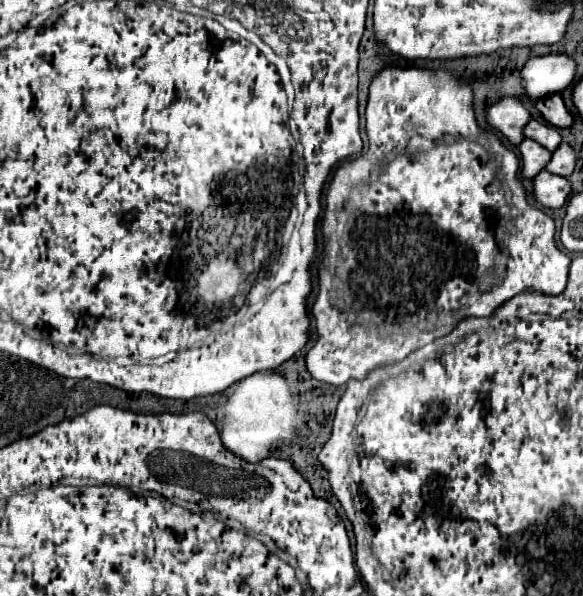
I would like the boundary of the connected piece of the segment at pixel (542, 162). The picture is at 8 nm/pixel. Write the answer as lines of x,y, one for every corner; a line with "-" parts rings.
526,138
520,146
518,146
520,154
522,154
522,174
524,178
534,178
536,174
540,174
540,170
544,170
548,166
548,158
552,158
550,150
544,150
544,146
540,146
538,142

